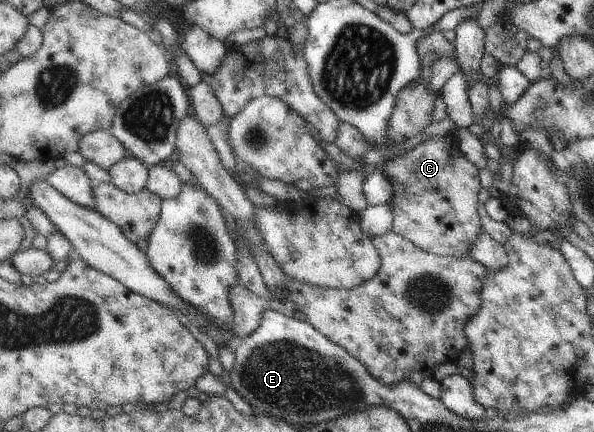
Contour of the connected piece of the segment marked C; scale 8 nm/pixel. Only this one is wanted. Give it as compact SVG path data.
M456 135L429 137L405 155L387 161L384 175L394 189L389 203L394 213L392 232L429 253L469 256L471 245L486 232L477 210L482 186L479 169L462 153Z

